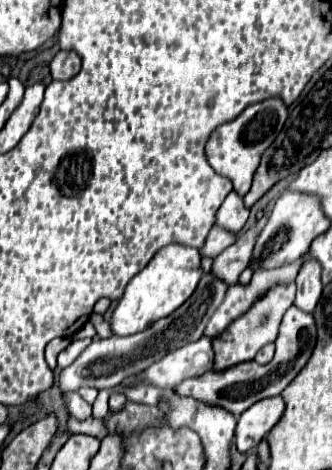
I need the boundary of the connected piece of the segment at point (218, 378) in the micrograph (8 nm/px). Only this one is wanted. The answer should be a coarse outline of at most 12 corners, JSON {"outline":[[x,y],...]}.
{"outline":[[284,313],[270,363],[232,365],[176,391],[240,417],[280,395],[316,345],[314,317]]}

